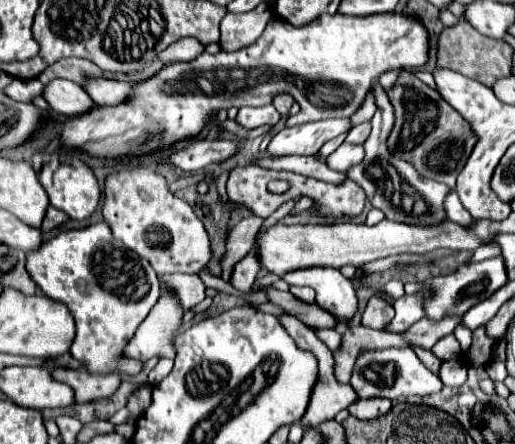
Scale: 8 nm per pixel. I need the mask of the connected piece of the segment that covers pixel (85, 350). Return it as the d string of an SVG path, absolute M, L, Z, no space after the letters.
M95 223L85 229L60 232L49 243L45 243L39 251L33 251L27 255L27 271L31 279L39 285L43 295L47 295L53 301L61 301L69 307L75 319L75 329L77 329L69 349L75 361L83 363L83 367L89 373L139 375L139 371L143 369L143 363L137 359L125 359L123 349L129 343L129 339L135 335L139 323L147 317L151 307L157 303L161 295L161 281L157 279L157 273L145 259L125 249L121 243L113 239L107 223Z

